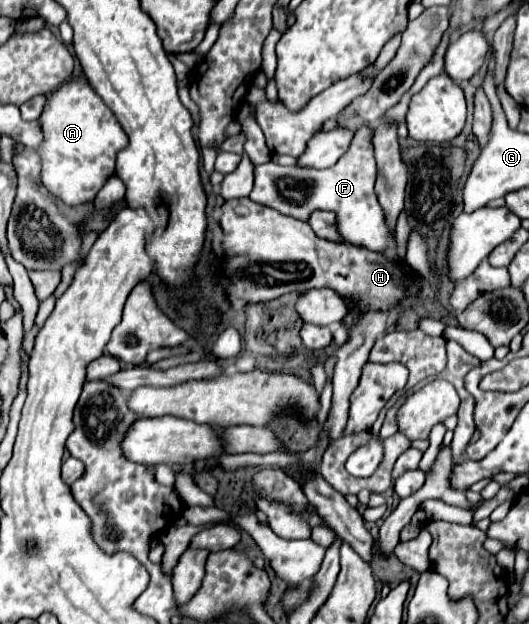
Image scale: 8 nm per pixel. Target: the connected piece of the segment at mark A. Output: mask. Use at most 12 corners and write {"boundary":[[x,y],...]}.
{"boundary":[[85,77],[47,95],[41,183],[95,199],[127,135]]}

